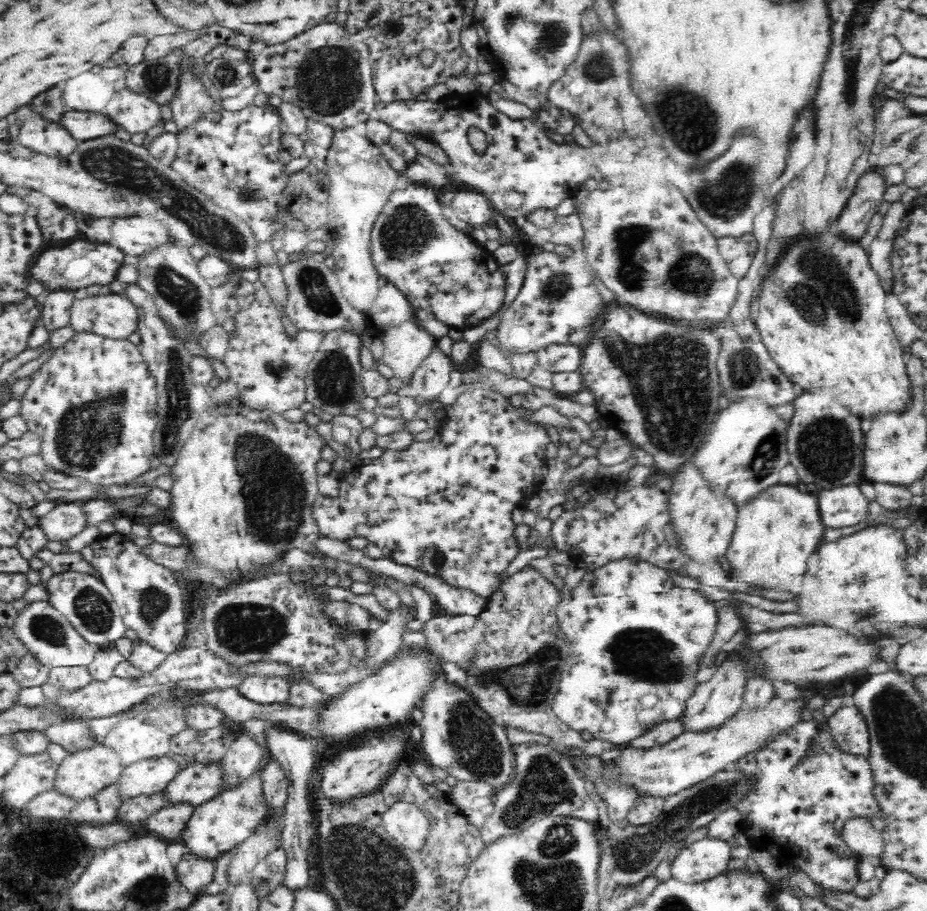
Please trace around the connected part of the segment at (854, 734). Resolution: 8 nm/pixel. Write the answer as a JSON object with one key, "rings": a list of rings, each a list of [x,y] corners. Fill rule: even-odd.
{"rings":[[[833,693],[829,707],[828,730],[832,738],[842,749],[853,754],[869,752],[869,730],[866,719],[860,709],[853,704],[847,693]]]}

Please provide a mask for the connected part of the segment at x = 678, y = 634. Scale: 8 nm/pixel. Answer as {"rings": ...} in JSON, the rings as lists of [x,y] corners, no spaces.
{"rings":[[[621,558],[607,562],[604,566],[596,568],[594,572],[588,570],[588,574],[572,588],[568,588],[557,611],[557,622],[564,629],[566,637],[572,641],[572,666],[564,670],[560,676],[557,693],[554,695],[551,709],[555,718],[563,722],[567,728],[576,730],[589,738],[604,739],[616,745],[628,744],[633,738],[641,735],[648,727],[654,726],[662,721],[680,718],[688,697],[693,693],[693,688],[702,680],[699,678],[698,658],[706,650],[706,646],[712,643],[716,631],[716,608],[710,600],[706,600],[702,594],[680,588],[678,580],[672,580],[676,574],[674,570],[664,570],[658,568],[650,562],[636,562],[635,559]]]}

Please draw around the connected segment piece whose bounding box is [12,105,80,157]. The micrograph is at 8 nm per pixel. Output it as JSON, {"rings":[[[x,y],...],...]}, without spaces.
{"rings":[[[27,105],[17,109],[12,116],[19,128],[15,139],[34,152],[62,157],[69,155],[80,143],[72,138],[66,128],[46,124],[44,120],[34,116]]]}

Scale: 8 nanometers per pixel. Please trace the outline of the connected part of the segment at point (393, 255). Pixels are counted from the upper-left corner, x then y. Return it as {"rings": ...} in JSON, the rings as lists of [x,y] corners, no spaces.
{"rings":[[[401,183],[385,202],[384,208],[377,214],[372,232],[370,232],[370,258],[380,278],[396,286],[414,310],[442,335],[453,334],[457,337],[471,337],[489,334],[495,337],[499,322],[504,319],[508,283],[501,270],[498,274],[486,274],[480,270],[482,254],[474,246],[467,227],[458,223],[448,212],[432,189],[416,184]]]}

